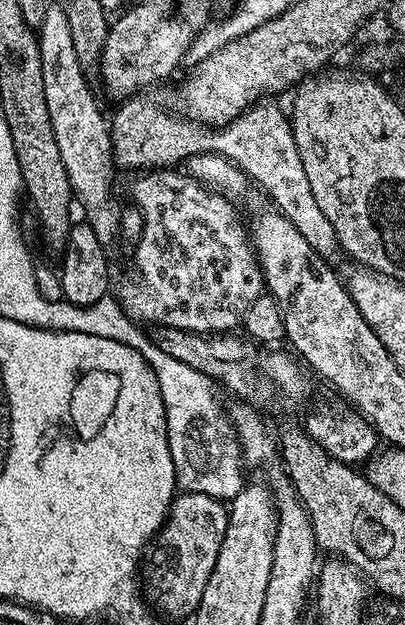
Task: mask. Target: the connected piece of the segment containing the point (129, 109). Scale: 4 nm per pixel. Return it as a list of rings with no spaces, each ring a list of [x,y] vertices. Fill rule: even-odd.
[[[154,93],[133,95],[119,106],[121,108],[114,117],[111,116],[112,158],[117,168],[138,169],[137,171],[170,169],[179,166],[192,155],[202,154],[221,155],[231,159],[255,186],[257,183],[262,190],[268,191],[269,197],[272,198],[271,206],[281,211],[292,222],[294,229],[298,229],[298,233],[302,233],[302,237],[310,241],[310,249],[314,249],[326,262],[339,264],[342,248],[338,241],[338,233],[334,233],[334,225],[330,225],[326,213],[322,213],[314,192],[310,190],[310,180],[306,178],[306,169],[302,169],[302,157],[298,157],[298,145],[294,141],[292,124],[285,108],[283,111],[278,104],[272,103],[276,101],[257,101],[234,121],[213,129],[179,114],[176,116],[170,113],[152,94]]]

